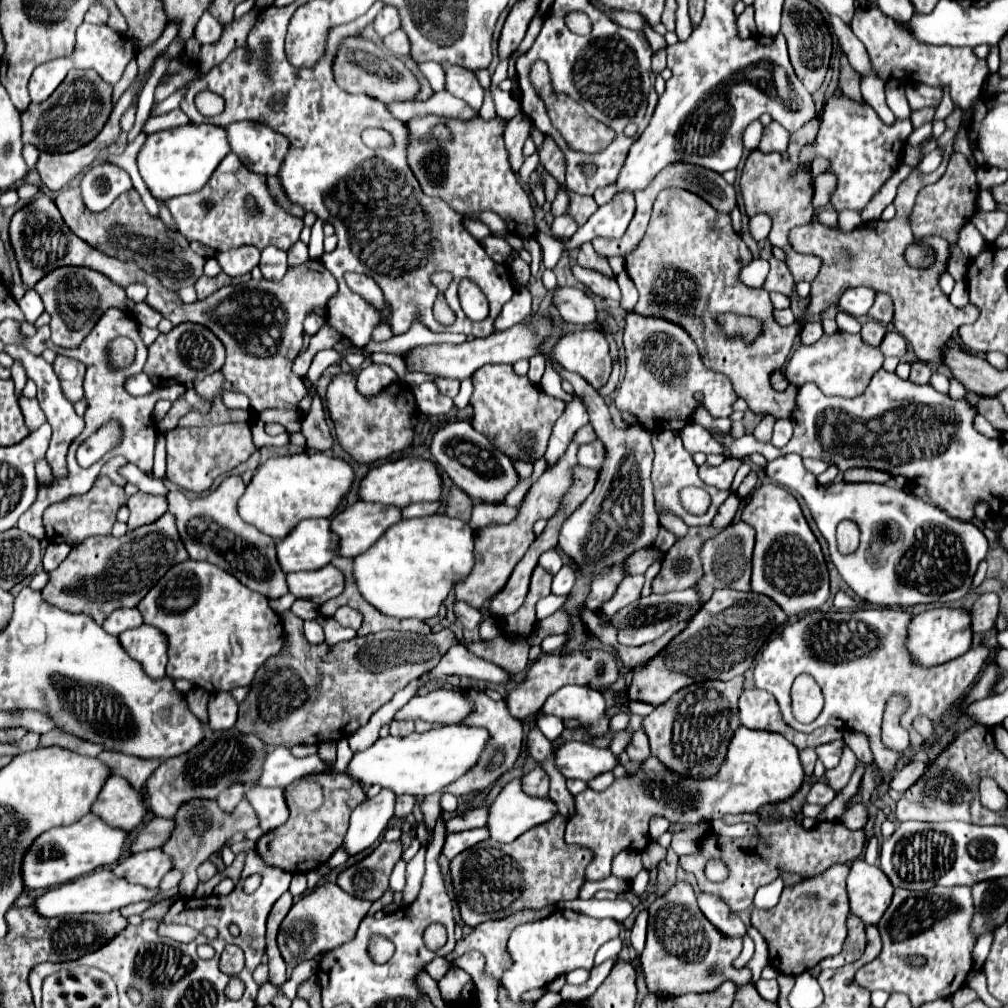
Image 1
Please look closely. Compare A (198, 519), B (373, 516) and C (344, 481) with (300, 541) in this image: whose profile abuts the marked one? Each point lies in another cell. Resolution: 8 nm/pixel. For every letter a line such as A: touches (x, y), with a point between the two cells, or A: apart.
A: touches (277, 559)
B: touches (335, 536)
C: touches (300, 522)

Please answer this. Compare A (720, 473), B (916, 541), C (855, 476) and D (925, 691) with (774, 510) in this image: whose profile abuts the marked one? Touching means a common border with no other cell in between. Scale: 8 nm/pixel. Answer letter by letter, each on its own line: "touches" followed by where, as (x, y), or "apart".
A: apart
B: touches (784, 487)
C: apart
D: touches (811, 611)

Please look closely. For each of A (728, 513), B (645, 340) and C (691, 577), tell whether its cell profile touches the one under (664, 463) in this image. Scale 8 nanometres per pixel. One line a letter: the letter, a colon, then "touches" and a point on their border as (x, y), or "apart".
A: touches (718, 508)
B: touches (665, 430)
C: touches (699, 526)

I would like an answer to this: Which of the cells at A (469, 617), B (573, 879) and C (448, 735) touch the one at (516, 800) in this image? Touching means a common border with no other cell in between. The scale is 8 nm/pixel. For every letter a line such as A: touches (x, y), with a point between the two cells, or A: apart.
A: apart
B: touches (523, 833)
C: apart

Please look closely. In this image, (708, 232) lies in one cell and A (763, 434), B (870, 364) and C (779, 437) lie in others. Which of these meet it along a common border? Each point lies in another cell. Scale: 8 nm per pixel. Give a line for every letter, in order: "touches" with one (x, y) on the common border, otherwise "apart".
A: touches (770, 416)
B: touches (787, 359)
C: touches (783, 418)

